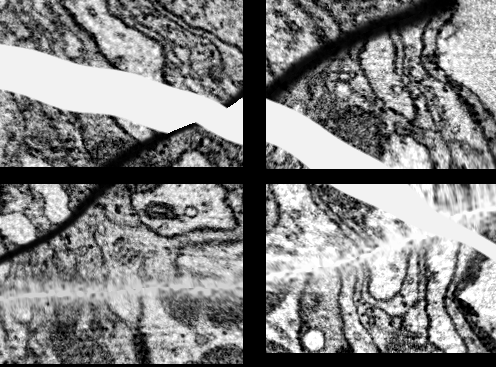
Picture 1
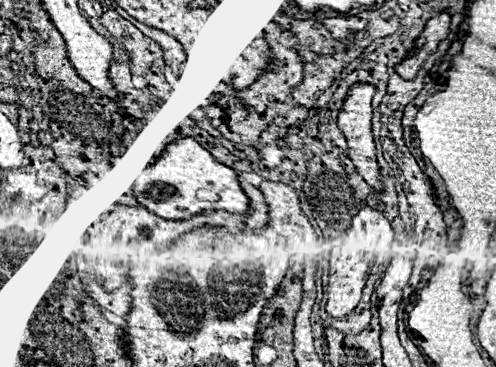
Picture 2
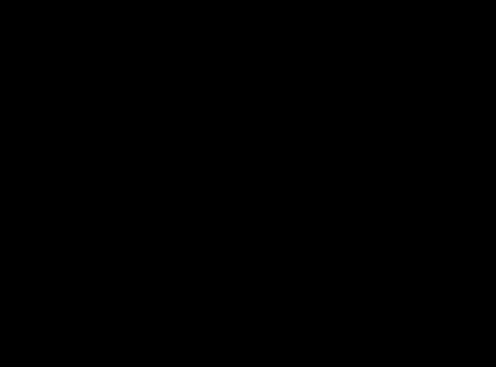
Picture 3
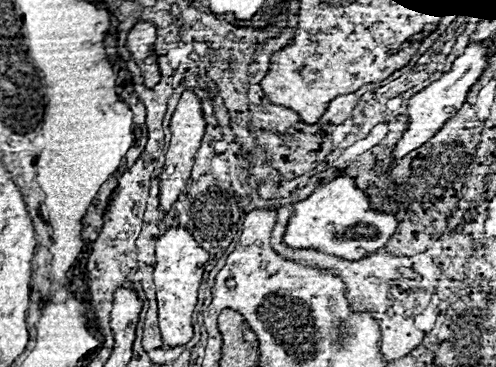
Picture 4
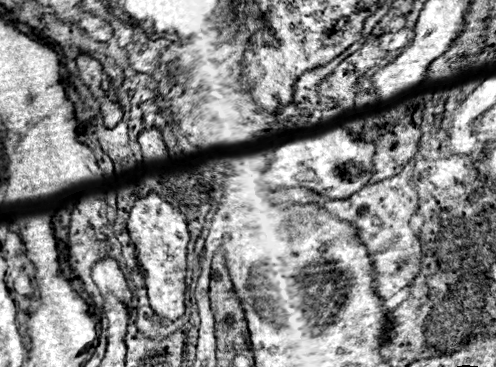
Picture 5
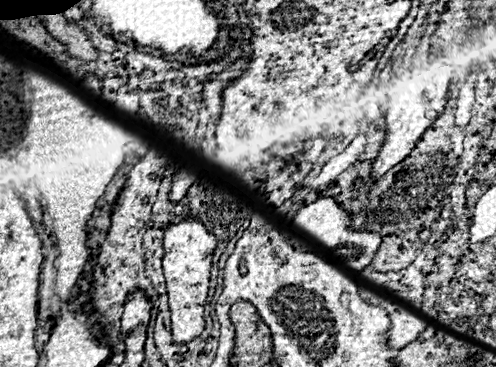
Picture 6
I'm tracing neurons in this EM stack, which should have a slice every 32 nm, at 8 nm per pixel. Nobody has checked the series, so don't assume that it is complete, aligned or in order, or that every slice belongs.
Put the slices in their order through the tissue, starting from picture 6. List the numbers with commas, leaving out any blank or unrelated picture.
6, 4, 1, 2, 5

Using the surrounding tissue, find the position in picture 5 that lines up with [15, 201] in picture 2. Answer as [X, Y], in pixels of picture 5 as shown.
[459, 185]

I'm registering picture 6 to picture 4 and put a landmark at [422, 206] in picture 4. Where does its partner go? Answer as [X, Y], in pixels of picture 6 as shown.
[406, 220]

